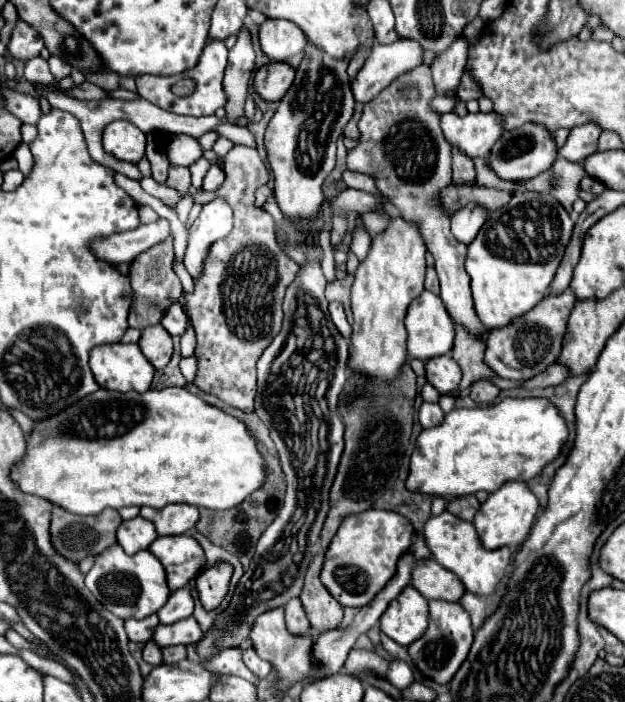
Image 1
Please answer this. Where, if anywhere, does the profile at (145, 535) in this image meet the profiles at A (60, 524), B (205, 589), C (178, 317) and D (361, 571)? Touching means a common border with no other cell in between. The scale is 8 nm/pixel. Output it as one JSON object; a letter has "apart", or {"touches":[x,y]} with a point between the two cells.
{"A":{"touches":[115,532]},"B":"apart","C":"apart","D":"apart"}

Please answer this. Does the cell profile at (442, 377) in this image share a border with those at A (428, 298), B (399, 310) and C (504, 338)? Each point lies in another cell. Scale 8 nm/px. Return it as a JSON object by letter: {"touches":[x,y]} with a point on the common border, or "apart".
{"A":{"touches":[437,355]},"B":"apart","C":"apart"}

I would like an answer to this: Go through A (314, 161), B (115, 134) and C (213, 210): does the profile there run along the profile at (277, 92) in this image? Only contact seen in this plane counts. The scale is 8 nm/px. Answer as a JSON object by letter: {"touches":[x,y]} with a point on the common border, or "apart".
{"A":{"touches":[290,86]},"B":"apart","C":"apart"}

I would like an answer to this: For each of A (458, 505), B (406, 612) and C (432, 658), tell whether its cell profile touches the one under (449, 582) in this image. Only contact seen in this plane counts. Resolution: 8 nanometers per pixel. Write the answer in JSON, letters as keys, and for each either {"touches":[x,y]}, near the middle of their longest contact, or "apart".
{"A":"apart","B":{"touches":[419,592]},"C":{"touches":[443,599]}}

